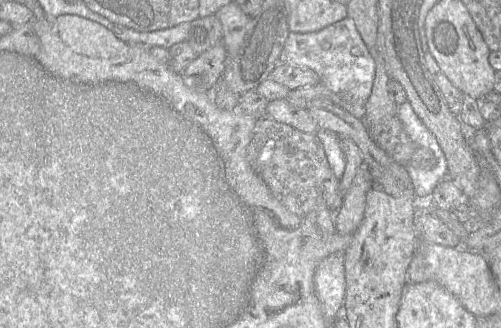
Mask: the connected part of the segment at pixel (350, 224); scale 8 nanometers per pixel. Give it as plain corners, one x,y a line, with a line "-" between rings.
364,163
358,169
350,188
344,194
341,208
336,214
336,230
342,235
353,235
362,220
366,209
367,194
373,186
373,178

